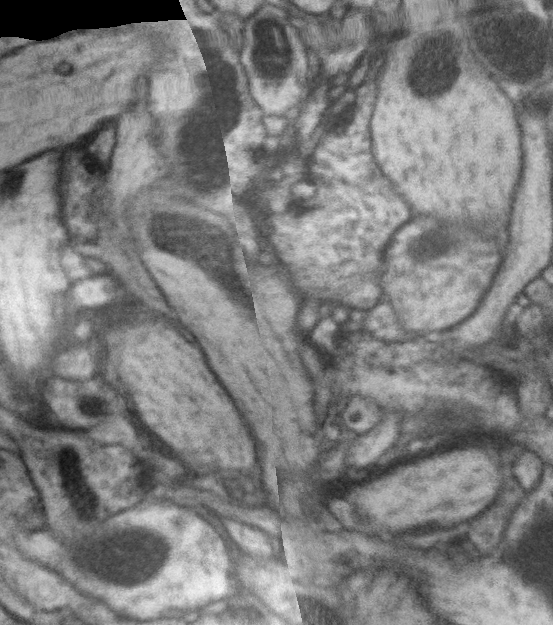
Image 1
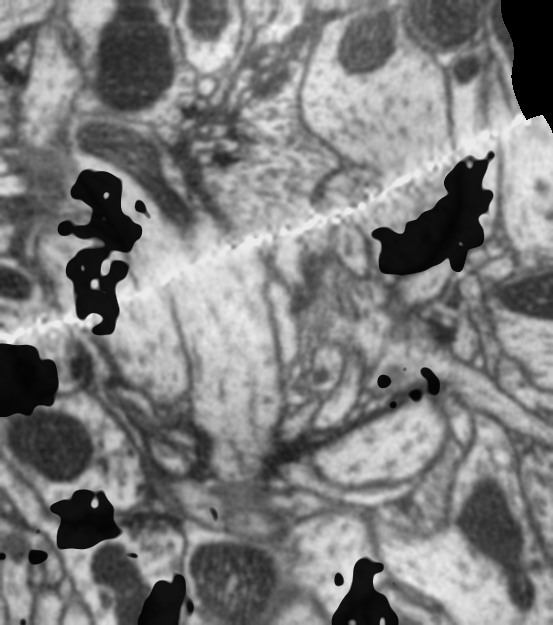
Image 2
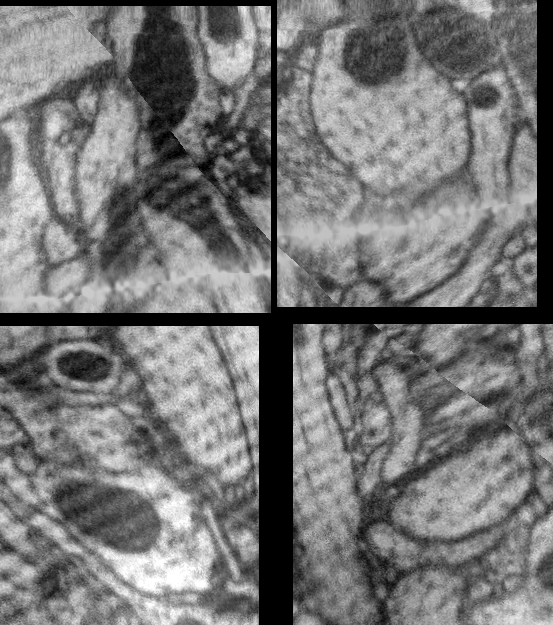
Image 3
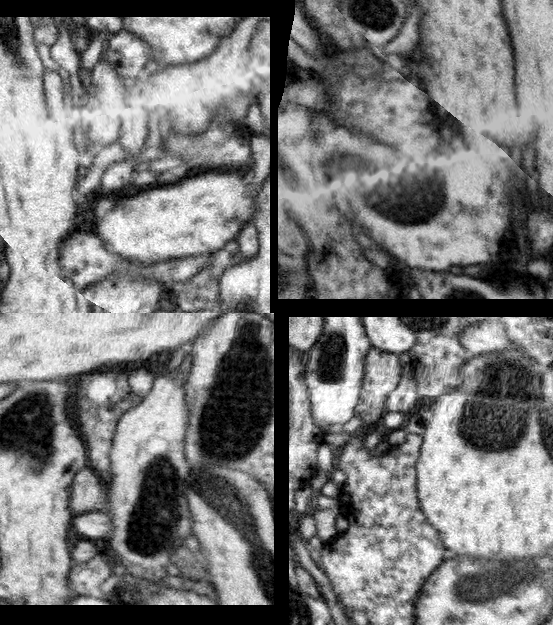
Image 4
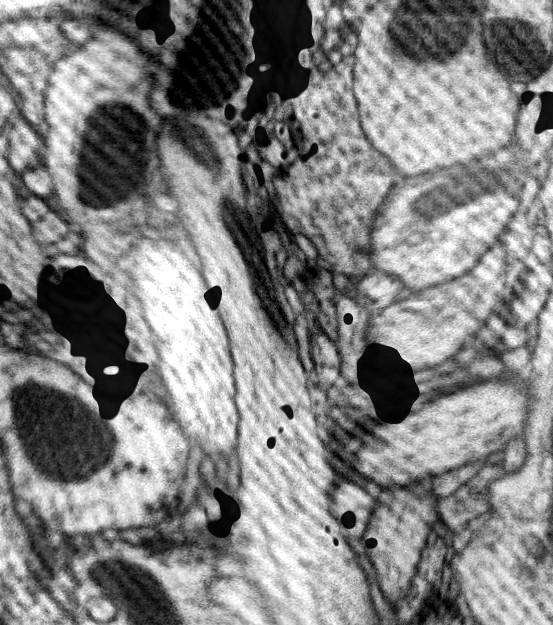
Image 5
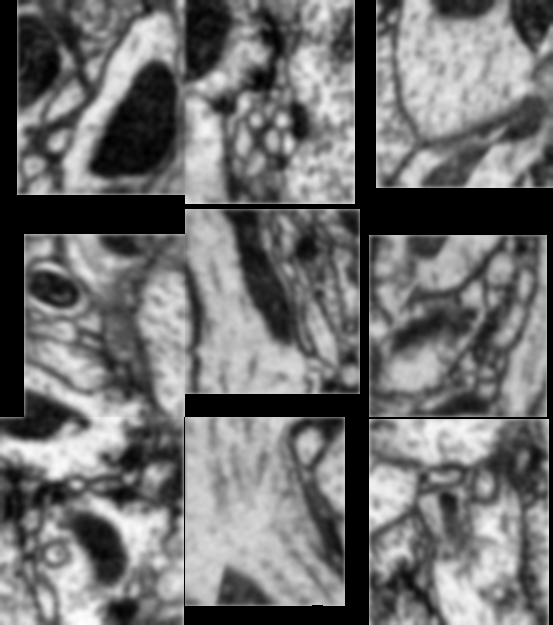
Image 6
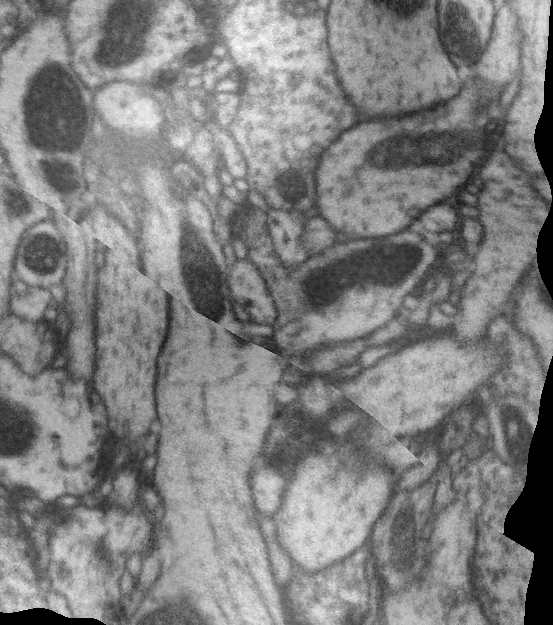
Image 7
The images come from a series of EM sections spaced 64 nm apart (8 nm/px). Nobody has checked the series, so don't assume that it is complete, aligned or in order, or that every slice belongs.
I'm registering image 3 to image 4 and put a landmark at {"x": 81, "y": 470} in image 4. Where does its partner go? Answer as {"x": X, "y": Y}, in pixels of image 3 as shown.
{"x": 46, "y": 221}

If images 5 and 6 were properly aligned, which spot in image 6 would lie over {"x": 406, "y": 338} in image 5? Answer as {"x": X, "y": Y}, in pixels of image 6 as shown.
{"x": 410, "y": 354}

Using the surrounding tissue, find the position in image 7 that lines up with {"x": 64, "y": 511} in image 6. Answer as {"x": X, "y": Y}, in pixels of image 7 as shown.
{"x": 64, "y": 529}

